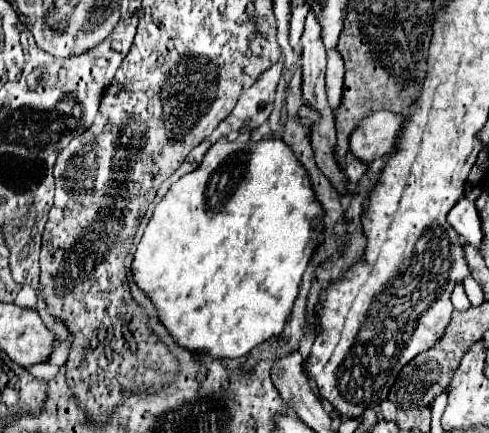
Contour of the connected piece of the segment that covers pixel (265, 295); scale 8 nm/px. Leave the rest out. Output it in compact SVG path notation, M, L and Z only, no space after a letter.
M264 136L260 140L256 140L254 144L244 144L240 140L230 142L226 140L218 140L216 144L210 146L210 150L204 154L202 164L194 170L184 174L180 180L176 180L170 190L166 192L166 196L158 202L146 230L144 236L138 244L138 250L134 254L134 262L132 262L132 272L134 272L134 280L136 284L150 294L152 302L158 308L158 316L162 318L164 326L168 328L168 332L176 338L178 344L182 344L184 348L198 352L198 354L210 354L214 358L240 358L244 354L248 354L254 346L262 344L264 340L282 334L294 302L298 298L298 290L300 290L300 282L302 282L302 274L306 272L312 254L316 252L318 246L322 246L324 242L324 232L322 232L322 212L324 208L318 204L318 198L314 198L314 188L310 184L310 174L306 172L306 168L302 166L300 158L296 158L294 150L280 138L280 136Z

